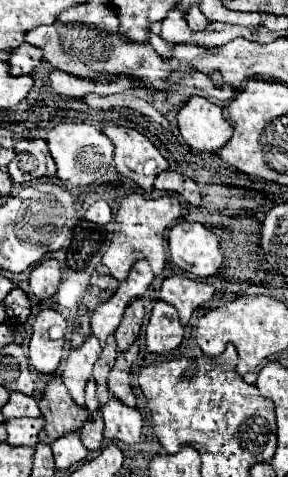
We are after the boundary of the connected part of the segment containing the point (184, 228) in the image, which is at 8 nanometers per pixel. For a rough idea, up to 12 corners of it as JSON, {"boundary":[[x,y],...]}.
{"boundary":[[195,221],[169,231],[177,267],[201,279],[223,263],[217,235]]}

